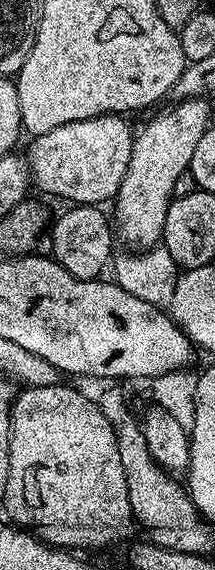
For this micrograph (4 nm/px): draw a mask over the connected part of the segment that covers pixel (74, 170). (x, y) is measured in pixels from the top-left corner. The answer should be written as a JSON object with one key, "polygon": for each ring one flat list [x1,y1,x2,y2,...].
{"polygon":[[101,114,98,118,75,120,71,124,63,124,59,128,51,128,51,132,43,132,32,139,27,153,29,176,34,187,37,186,45,194,54,194,57,198,66,198,66,203,92,206,105,204,105,201,116,199,119,184,123,184,123,176,127,176,127,164,131,164,131,148,135,137,134,127,125,123,120,114]]}

